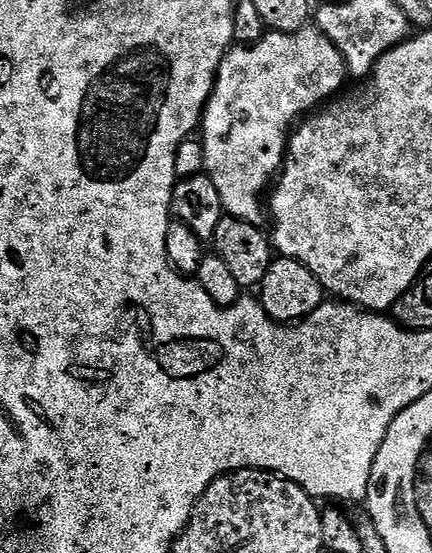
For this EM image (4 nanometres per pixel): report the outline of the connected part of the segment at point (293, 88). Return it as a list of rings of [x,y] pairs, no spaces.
[[[305,27],[298,33],[268,31],[260,40],[237,44],[225,53],[216,72],[216,86],[212,88],[208,106],[204,109],[202,140],[206,174],[218,189],[227,216],[237,217],[251,225],[265,224],[266,194],[286,160],[294,126],[305,115],[319,110],[325,102],[335,98],[349,77],[344,54],[316,27]]]

